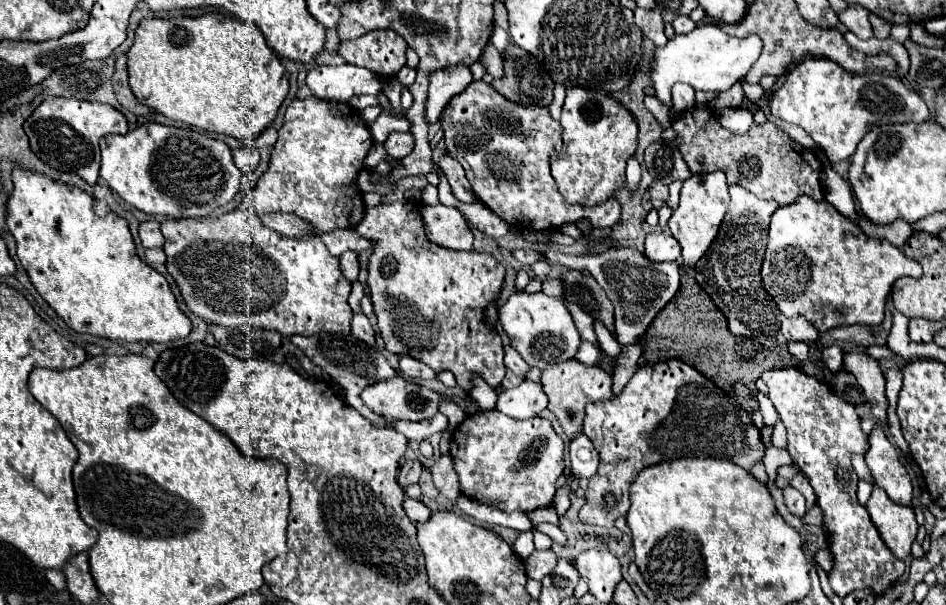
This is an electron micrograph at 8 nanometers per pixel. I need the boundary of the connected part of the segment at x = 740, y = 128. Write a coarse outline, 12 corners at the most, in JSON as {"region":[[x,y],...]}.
{"region":[[744,108],[717,112],[719,123],[734,134],[753,125],[753,113]]}

